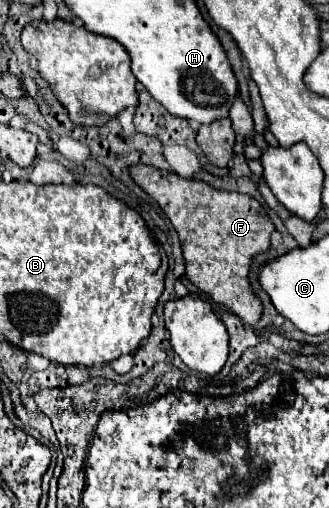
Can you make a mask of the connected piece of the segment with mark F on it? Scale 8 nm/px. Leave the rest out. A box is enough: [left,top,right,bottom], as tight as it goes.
[130,164,274,326]

